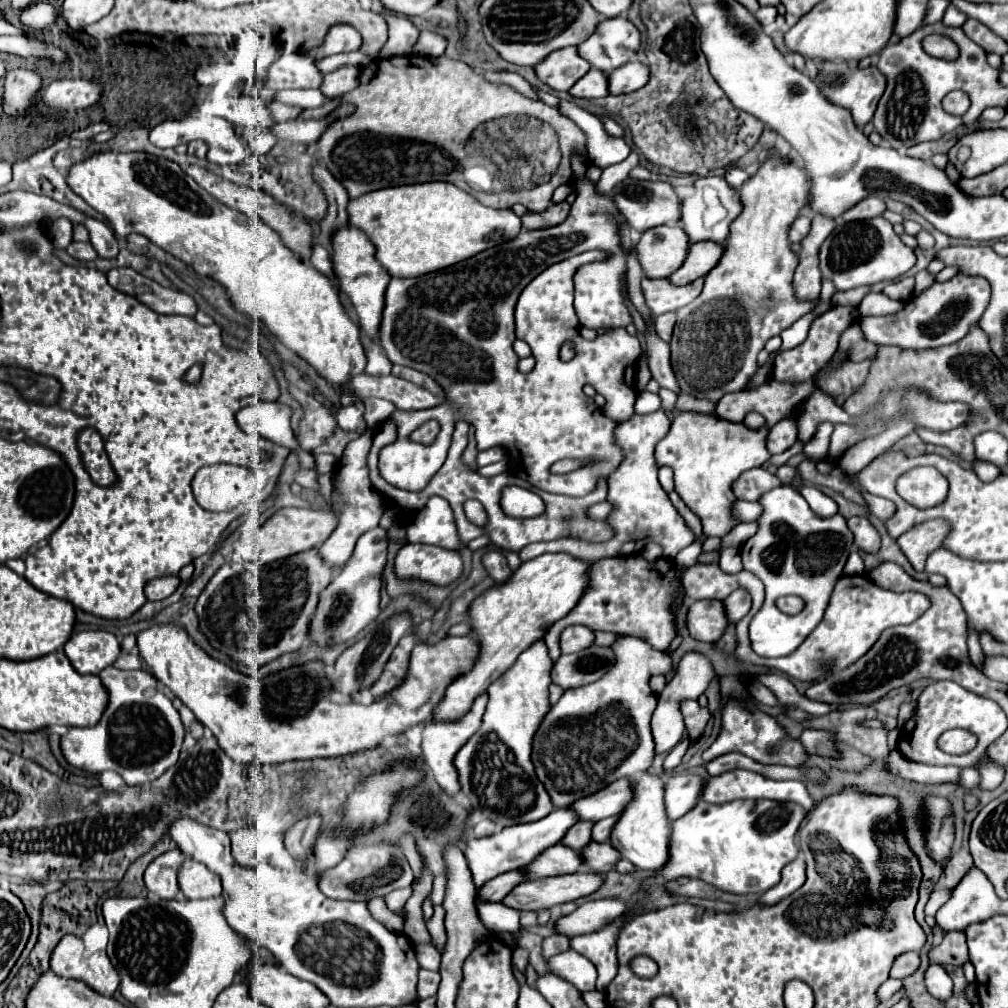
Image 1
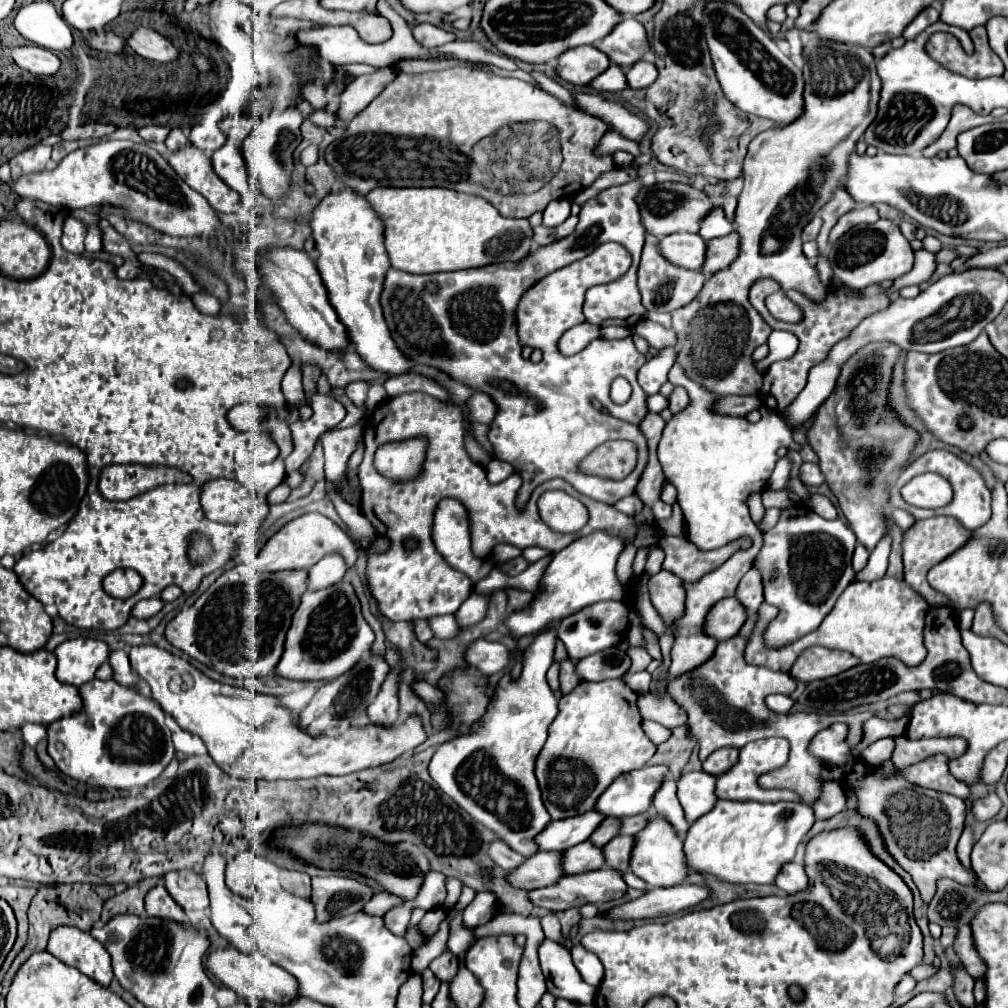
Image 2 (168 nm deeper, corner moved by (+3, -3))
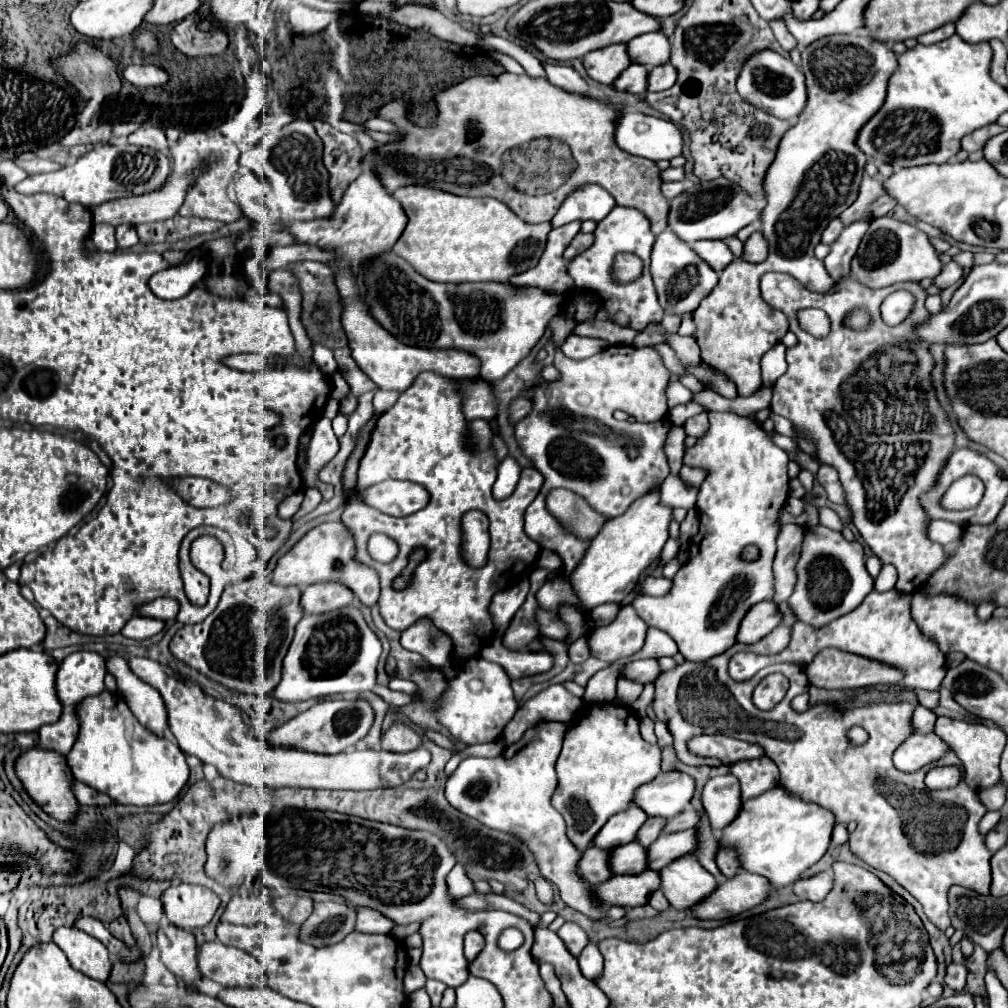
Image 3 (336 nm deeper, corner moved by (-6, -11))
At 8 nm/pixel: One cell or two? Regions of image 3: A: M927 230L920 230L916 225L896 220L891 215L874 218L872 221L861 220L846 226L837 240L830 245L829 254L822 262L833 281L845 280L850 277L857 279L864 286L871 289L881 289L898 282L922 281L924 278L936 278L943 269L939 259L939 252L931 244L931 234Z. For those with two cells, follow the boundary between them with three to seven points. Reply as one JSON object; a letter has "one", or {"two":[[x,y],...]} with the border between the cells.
{"A":{"two":[[870,221],[851,260],[849,270],[852,276]]}}

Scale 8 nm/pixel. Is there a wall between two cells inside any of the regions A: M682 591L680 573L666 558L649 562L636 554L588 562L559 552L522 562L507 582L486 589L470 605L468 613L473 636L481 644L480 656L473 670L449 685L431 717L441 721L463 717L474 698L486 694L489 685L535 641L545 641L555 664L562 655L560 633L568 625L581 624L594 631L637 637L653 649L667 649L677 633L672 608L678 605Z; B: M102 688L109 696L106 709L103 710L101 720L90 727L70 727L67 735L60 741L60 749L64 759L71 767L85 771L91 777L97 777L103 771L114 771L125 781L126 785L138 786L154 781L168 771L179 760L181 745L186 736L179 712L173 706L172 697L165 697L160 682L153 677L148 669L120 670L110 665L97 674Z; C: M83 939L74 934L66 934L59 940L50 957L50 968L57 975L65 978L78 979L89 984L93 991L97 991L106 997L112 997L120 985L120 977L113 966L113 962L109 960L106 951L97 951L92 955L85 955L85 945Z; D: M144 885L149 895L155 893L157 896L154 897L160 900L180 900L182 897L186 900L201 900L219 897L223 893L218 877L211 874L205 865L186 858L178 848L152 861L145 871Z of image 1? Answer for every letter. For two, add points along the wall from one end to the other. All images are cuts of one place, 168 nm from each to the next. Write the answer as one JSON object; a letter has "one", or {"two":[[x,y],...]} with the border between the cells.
{"A":{"two":[[594,562],[588,572],[589,581],[585,592],[575,606],[547,630],[544,639]]},"B":"one","C":"one","D":{"two":[[186,858],[176,872],[176,881],[181,897]]}}

